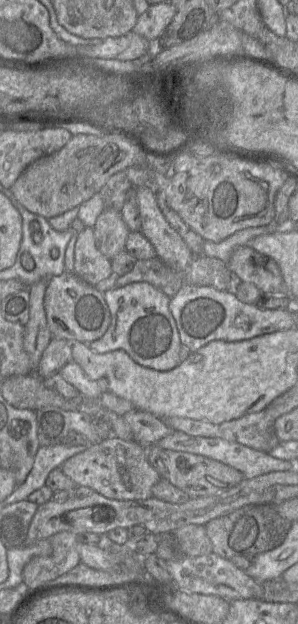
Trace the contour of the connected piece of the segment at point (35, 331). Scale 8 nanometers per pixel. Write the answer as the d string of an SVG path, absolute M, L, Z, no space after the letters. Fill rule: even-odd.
M40 280L28 288L30 294L30 317L25 325L24 348L32 363L32 373L37 372L41 356L53 338L44 309L47 280Z

